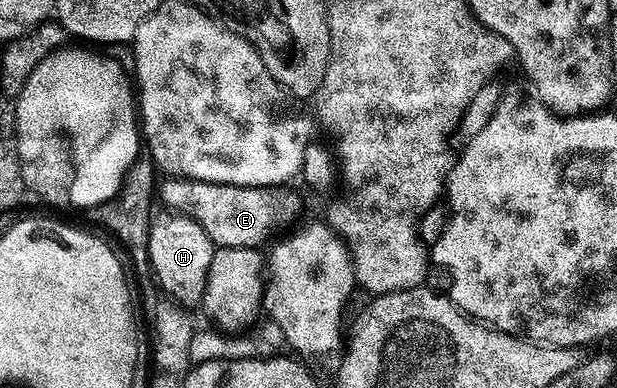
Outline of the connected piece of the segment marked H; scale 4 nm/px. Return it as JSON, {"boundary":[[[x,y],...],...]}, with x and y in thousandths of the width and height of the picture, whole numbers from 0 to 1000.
{"boundary":[[[264,546],[264,559],[251,557],[243,575],[243,613],[240,616],[240,647],[243,649],[243,688],[248,722],[256,722],[256,735],[264,758],[277,776],[287,778],[295,791],[326,789],[331,740],[337,719],[337,688],[344,678],[344,657],[348,647],[347,629],[331,606],[331,590],[308,559],[298,559],[293,549]]]}

